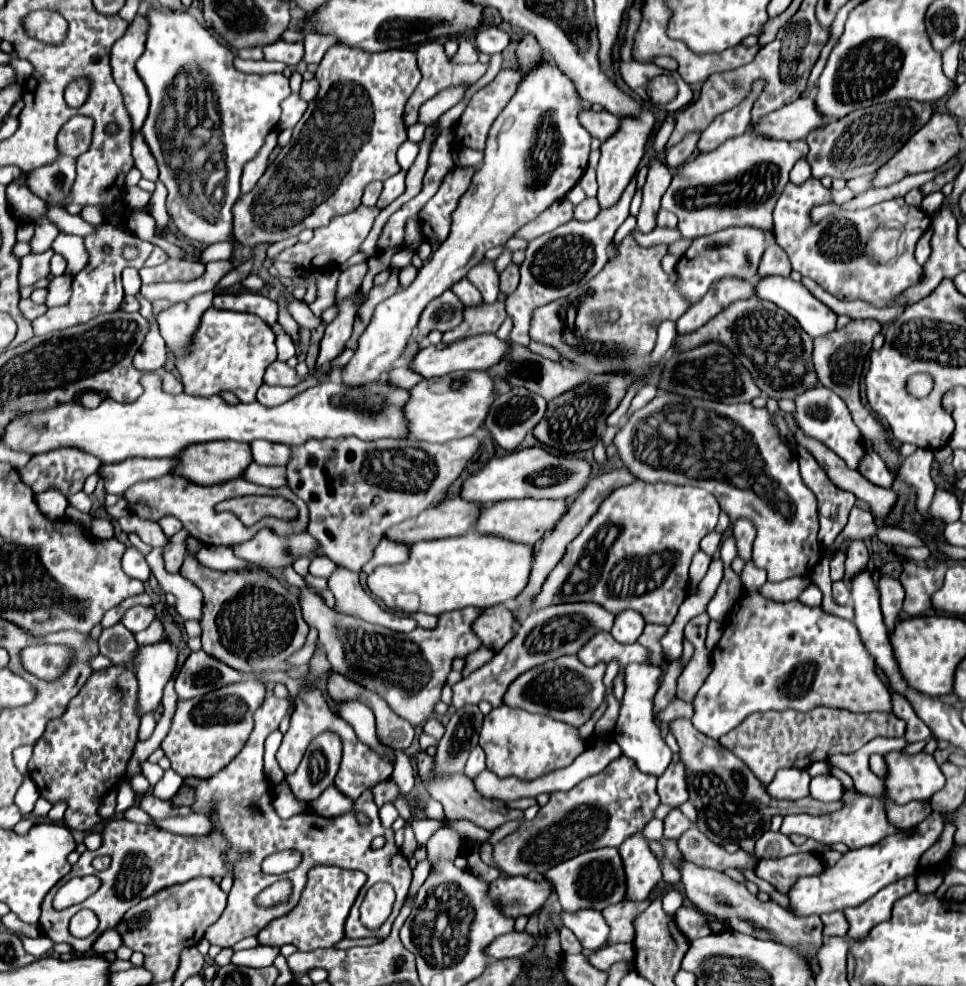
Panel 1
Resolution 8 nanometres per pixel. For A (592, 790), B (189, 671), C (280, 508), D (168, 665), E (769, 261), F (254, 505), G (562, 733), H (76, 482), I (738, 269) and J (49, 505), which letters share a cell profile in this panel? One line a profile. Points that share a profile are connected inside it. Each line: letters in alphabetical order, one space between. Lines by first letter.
A
B
C F
D
E
G
H
I
J

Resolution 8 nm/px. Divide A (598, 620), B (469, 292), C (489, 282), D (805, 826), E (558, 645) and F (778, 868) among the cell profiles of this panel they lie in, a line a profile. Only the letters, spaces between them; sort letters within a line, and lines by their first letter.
A E
B
C
D
F

